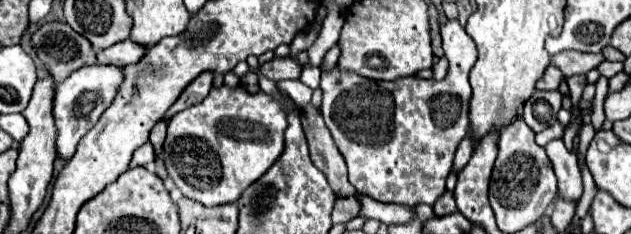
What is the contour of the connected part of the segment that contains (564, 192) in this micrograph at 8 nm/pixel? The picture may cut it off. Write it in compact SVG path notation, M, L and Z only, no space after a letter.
M562 140L546 144L546 150L558 178L558 196L566 202L578 202L582 196L582 172L578 168L576 154L568 152Z

